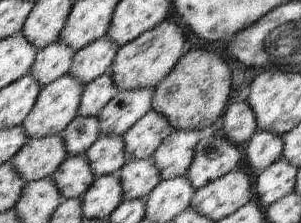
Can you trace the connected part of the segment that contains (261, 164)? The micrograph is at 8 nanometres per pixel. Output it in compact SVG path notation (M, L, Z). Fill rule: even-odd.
M258 131L242 146L248 167L254 171L262 171L282 158L282 136L272 132Z

